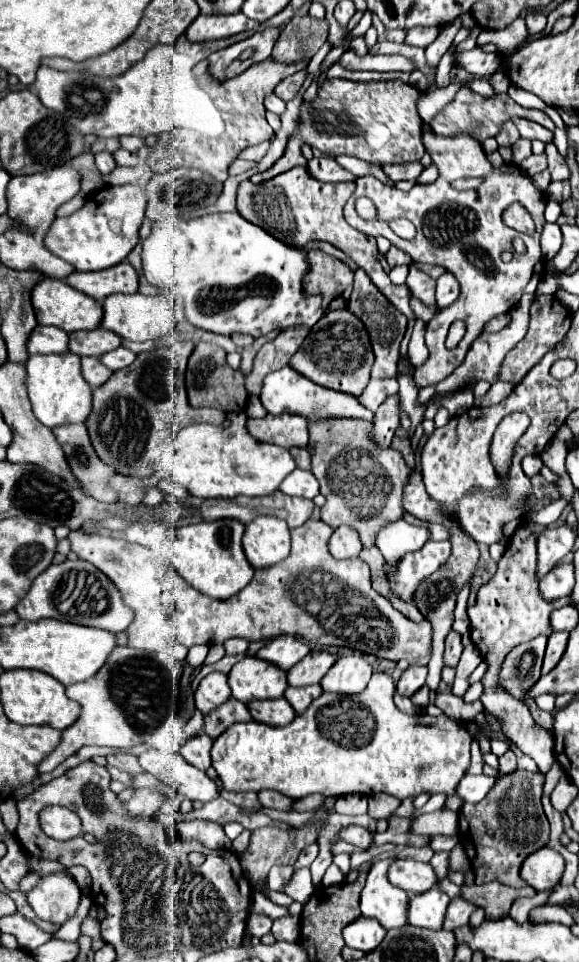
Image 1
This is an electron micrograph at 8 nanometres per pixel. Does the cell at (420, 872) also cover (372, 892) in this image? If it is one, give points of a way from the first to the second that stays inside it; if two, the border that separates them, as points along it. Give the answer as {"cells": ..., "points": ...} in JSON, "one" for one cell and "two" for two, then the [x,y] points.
{"cells":"two","points":[[393,859],[392,865],[389,865],[387,877],[393,885],[396,885],[397,887],[403,889],[403,891],[406,891],[409,896]]}

